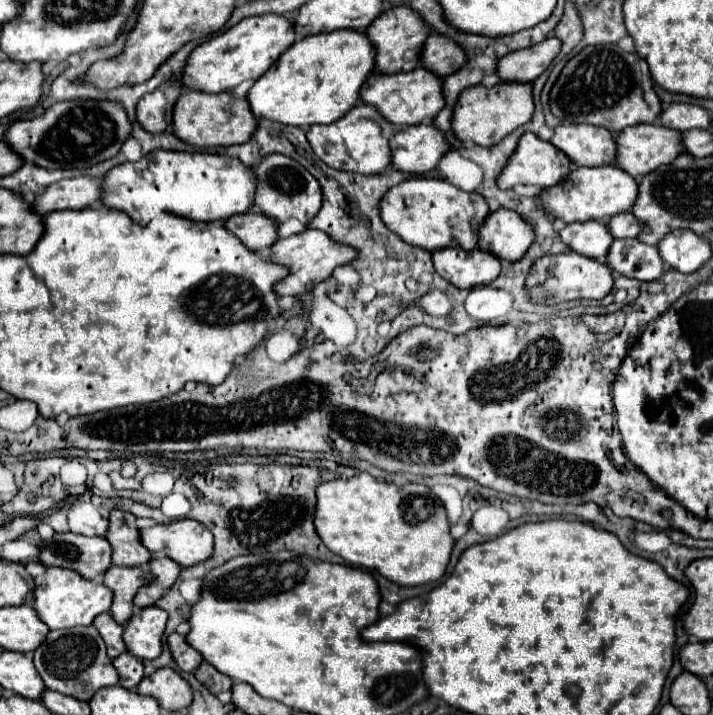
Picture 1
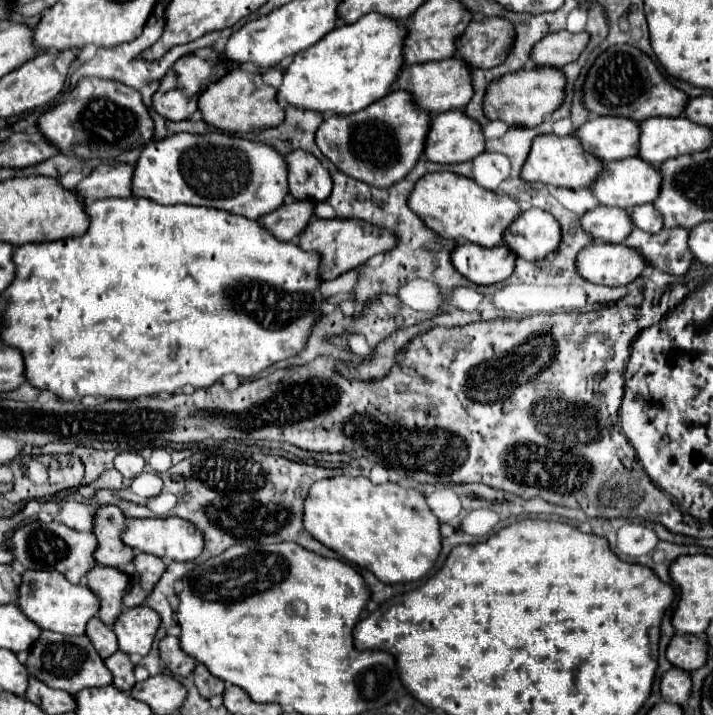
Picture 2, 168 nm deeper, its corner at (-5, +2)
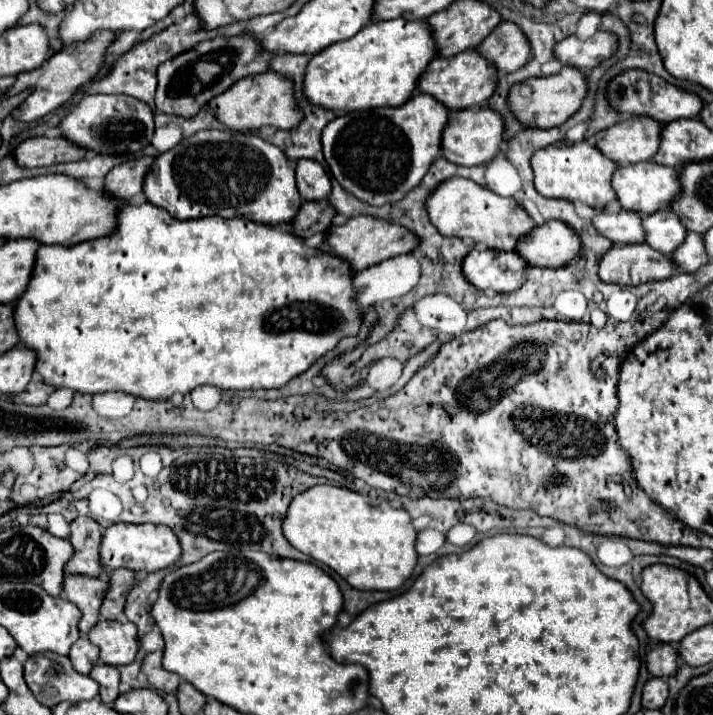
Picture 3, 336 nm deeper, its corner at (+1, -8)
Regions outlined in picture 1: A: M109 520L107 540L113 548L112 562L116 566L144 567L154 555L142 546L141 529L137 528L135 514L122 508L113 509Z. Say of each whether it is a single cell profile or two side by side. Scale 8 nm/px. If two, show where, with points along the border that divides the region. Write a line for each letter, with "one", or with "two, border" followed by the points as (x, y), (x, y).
A: one

